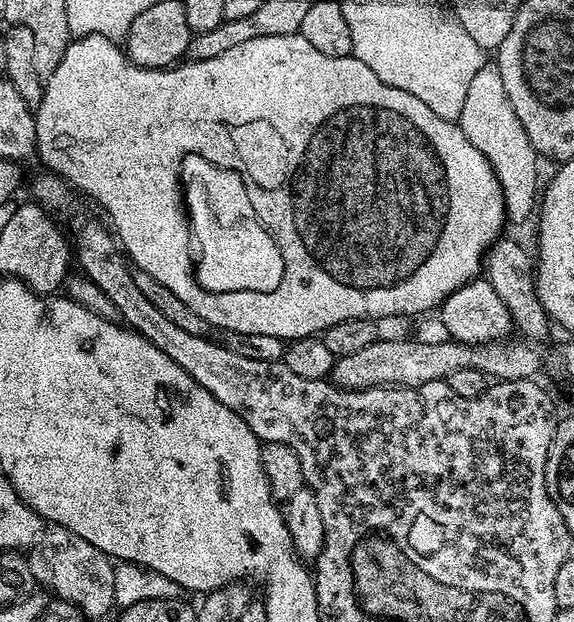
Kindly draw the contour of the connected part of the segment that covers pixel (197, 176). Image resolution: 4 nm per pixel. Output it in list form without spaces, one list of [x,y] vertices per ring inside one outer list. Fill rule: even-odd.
[[[98,34],[77,36],[69,43],[66,54],[62,54],[62,62],[58,62],[58,70],[54,70],[54,74],[47,77],[44,85],[44,96],[35,109],[34,115],[36,118],[35,155],[40,156],[41,162],[44,163],[43,167],[49,172],[55,172],[63,180],[67,180],[77,193],[83,194],[85,192],[90,199],[97,200],[112,215],[111,231],[114,233],[121,249],[126,253],[127,259],[139,271],[150,274],[155,280],[162,282],[162,286],[167,286],[172,293],[178,294],[178,298],[182,298],[182,302],[186,302],[186,306],[190,306],[190,310],[194,310],[194,314],[198,314],[198,318],[205,320],[213,329],[220,328],[219,330],[237,332],[238,334],[274,334],[274,338],[291,342],[300,340],[303,336],[323,334],[330,326],[334,326],[338,322],[346,322],[350,318],[366,318],[367,320],[380,322],[383,321],[383,316],[416,316],[419,312],[430,311],[431,308],[432,311],[439,309],[450,293],[458,290],[464,284],[469,284],[470,281],[481,275],[482,261],[485,259],[488,249],[497,240],[501,239],[503,232],[500,231],[503,230],[504,224],[506,225],[502,186],[498,182],[490,162],[476,146],[468,141],[466,134],[462,134],[457,121],[438,118],[438,114],[434,114],[434,110],[430,110],[430,106],[426,106],[426,102],[414,98],[414,94],[406,94],[406,90],[386,86],[386,82],[382,82],[382,78],[378,78],[378,74],[374,74],[374,70],[370,70],[370,66],[366,66],[366,62],[362,62],[357,56],[322,54],[322,50],[314,50],[314,46],[310,46],[310,42],[306,42],[306,38],[302,38],[299,34],[278,34],[266,38],[250,38],[250,42],[242,42],[239,46],[234,46],[231,50],[218,54],[218,58],[188,60],[187,62],[177,63],[171,68],[143,68],[133,64],[127,51],[117,41],[102,38]],[[176,164],[184,164],[184,176],[188,180],[188,194],[189,200],[192,200],[192,212],[204,212],[204,208],[208,208],[208,216],[212,216],[212,220],[208,220],[208,224],[212,224],[212,228],[196,228],[197,240],[200,240],[201,249],[200,279],[204,280],[204,284],[208,284],[209,288],[240,288],[240,292],[224,292],[224,296],[208,296],[208,292],[200,292],[200,288],[196,288],[196,284],[192,284],[192,276],[188,276],[188,228],[184,228],[184,220],[180,220],[180,204],[176,204]]]

